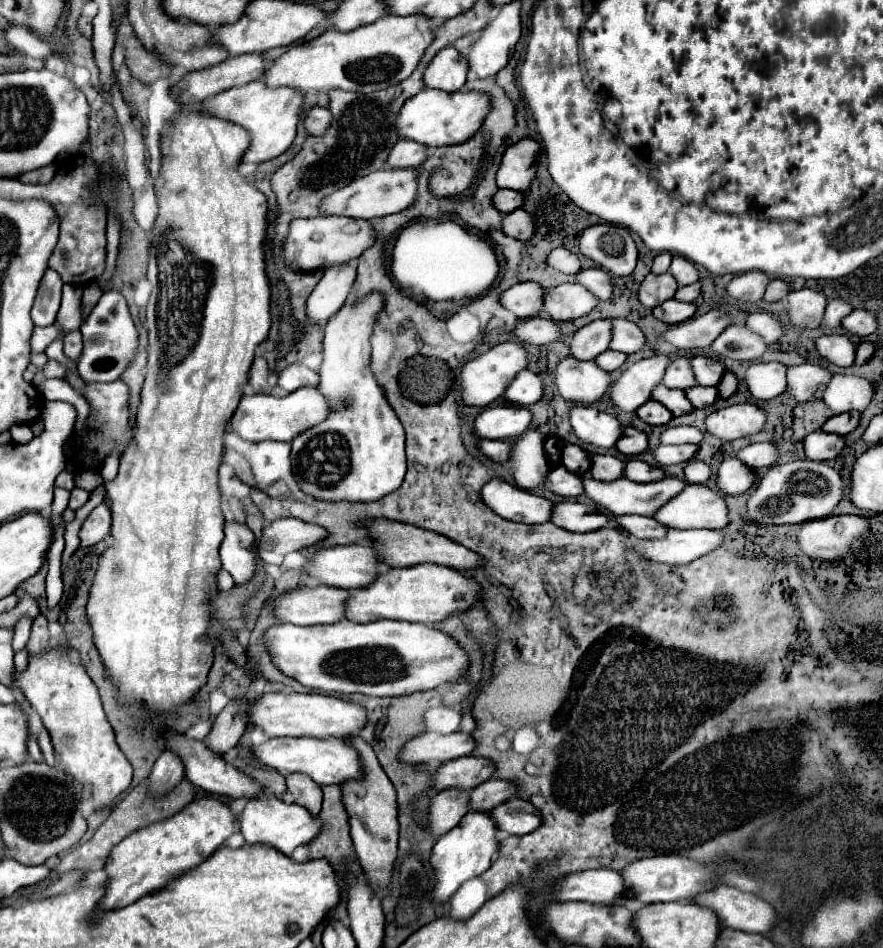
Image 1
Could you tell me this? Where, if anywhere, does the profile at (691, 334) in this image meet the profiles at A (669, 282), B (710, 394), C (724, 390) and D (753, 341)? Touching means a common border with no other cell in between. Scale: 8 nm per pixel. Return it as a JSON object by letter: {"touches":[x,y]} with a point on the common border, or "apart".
{"A":"apart","B":"apart","C":"apart","D":{"touches":[720,332]}}

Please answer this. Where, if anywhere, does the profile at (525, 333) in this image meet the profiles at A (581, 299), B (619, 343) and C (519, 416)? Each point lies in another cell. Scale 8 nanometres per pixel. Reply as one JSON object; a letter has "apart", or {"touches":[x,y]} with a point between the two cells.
{"A":{"touches":[550,318]},"B":"apart","C":"apart"}

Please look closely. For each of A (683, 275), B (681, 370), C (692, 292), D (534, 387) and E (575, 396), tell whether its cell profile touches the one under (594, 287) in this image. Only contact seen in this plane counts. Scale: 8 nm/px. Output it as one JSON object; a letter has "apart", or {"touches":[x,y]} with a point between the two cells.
{"A":"apart","B":"apart","C":"apart","D":"apart","E":"apart"}

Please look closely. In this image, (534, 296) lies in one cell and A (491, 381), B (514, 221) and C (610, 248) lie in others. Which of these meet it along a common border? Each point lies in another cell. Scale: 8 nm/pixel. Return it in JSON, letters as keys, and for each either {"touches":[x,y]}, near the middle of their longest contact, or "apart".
{"A":"apart","B":"apart","C":"apart"}

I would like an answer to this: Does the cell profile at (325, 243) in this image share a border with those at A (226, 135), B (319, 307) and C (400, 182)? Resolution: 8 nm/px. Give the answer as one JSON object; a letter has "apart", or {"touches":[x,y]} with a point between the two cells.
{"A":"apart","B":{"touches":[338,264]},"C":{"touches":[347,216]}}

